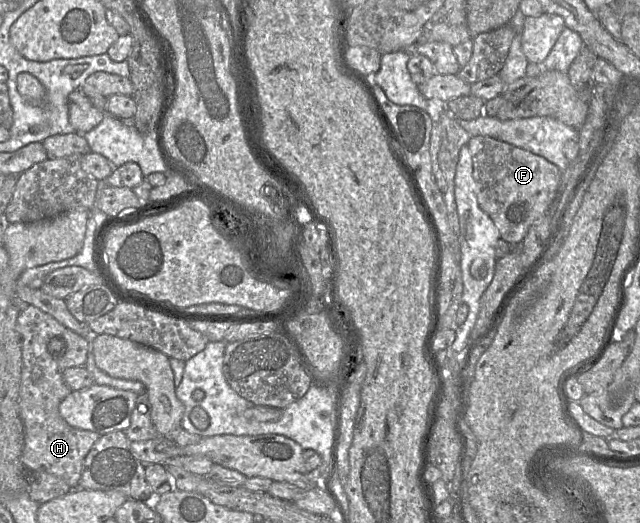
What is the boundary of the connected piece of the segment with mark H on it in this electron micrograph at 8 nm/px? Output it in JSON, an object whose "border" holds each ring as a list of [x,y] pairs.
{"border":[[[23,305],[20,313],[17,317],[17,329],[21,335],[21,349],[22,349],[22,372],[21,372],[21,380],[20,380],[20,394],[19,394],[19,414],[20,418],[23,422],[24,426],[24,447],[22,451],[21,461],[23,466],[28,471],[45,471],[47,473],[53,474],[62,480],[64,480],[71,489],[79,488],[79,481],[81,477],[83,461],[90,451],[91,447],[94,443],[100,438],[100,434],[88,430],[78,429],[70,426],[60,415],[59,406],[62,400],[69,395],[72,390],[68,387],[63,378],[63,372],[65,369],[70,367],[79,367],[84,366],[87,360],[87,352],[88,352],[88,340],[77,333],[71,331],[66,328],[62,324],[60,324],[54,317],[43,312],[39,308],[33,305]]]}

